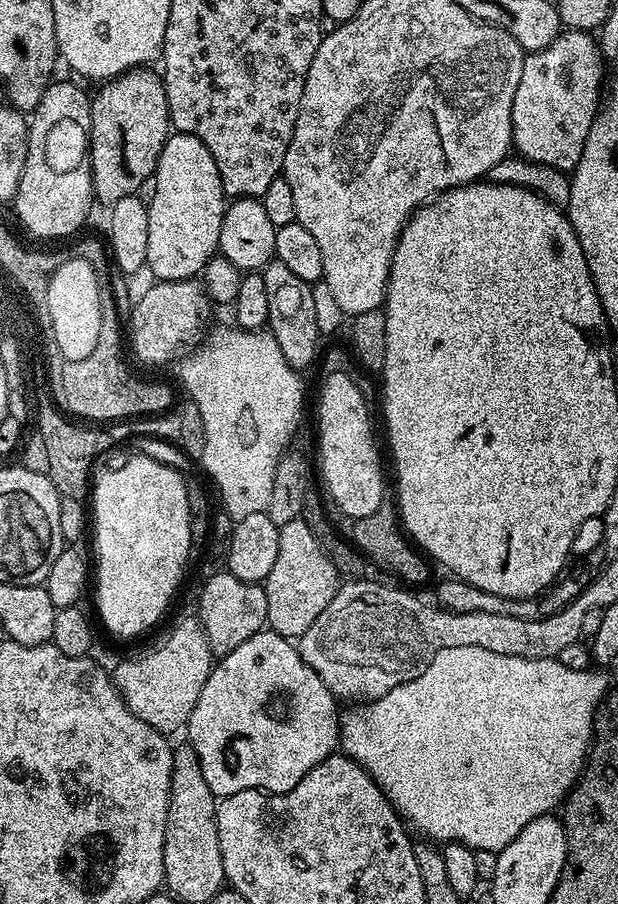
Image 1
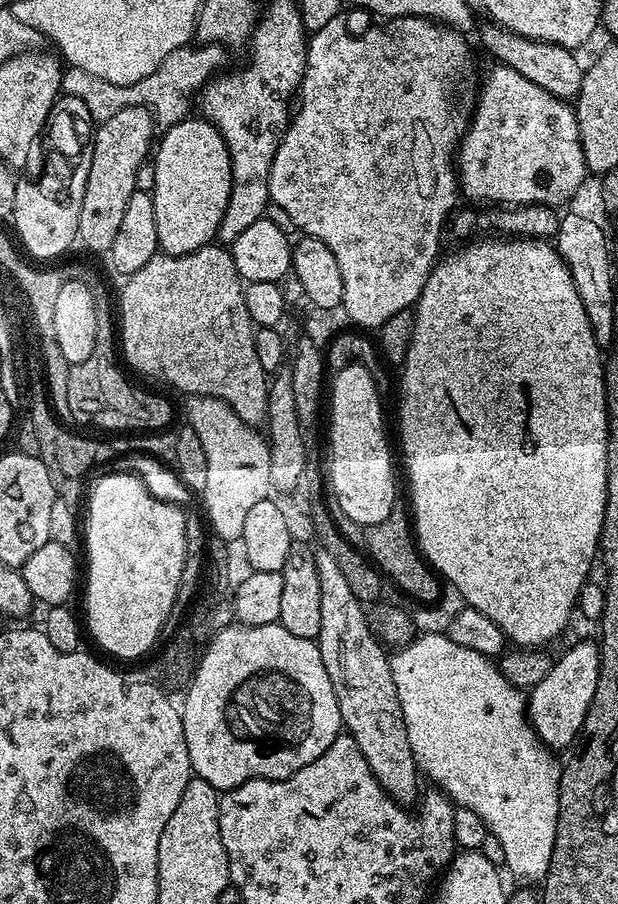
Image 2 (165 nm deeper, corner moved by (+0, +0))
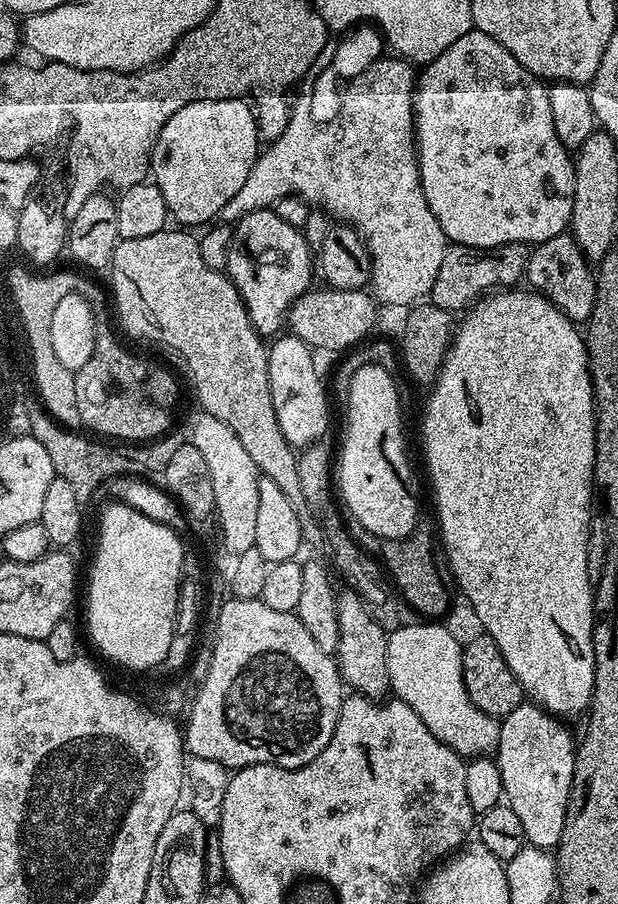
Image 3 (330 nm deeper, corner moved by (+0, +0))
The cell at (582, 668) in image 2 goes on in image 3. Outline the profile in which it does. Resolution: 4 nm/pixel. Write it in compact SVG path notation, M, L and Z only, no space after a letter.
M531 702L520 704L500 720L494 759L502 778L504 800L518 814L524 839L534 848L555 849L562 838L562 826L566 826L578 744L564 724L561 717Z

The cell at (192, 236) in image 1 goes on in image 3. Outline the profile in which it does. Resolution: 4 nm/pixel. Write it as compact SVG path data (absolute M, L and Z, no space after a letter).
M247 99L190 102L190 106L182 106L182 110L162 126L152 148L150 176L166 202L169 217L180 223L177 225L204 224L207 220L215 221L222 206L226 206L226 202L246 186L246 178L250 178L250 170L261 151L258 117Z

